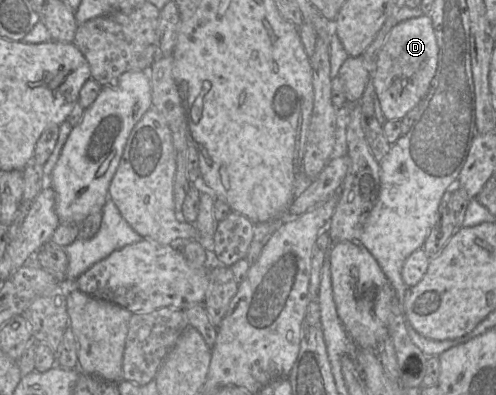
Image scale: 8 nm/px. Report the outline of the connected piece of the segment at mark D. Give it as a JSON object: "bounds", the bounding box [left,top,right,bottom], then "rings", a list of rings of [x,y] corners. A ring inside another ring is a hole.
{"bounds":[374,16,438,120],"rings":[[[430,16],[406,19],[391,28],[377,56],[374,76],[375,93],[386,120],[401,120],[425,97],[436,74],[438,53]]]}

